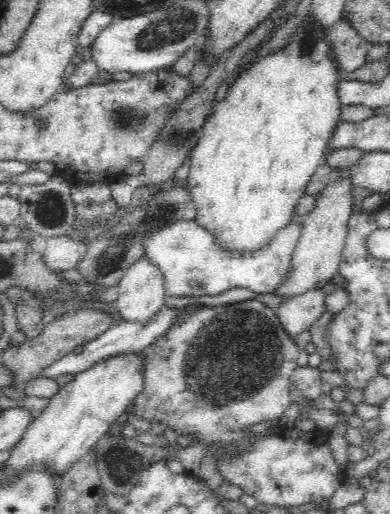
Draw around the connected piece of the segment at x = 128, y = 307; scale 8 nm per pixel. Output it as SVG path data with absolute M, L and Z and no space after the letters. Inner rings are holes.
M138 259L130 265L118 282L118 294L114 301L116 311L120 314L122 321L132 323L145 323L160 312L163 301L166 298L164 277L160 269L148 259Z

